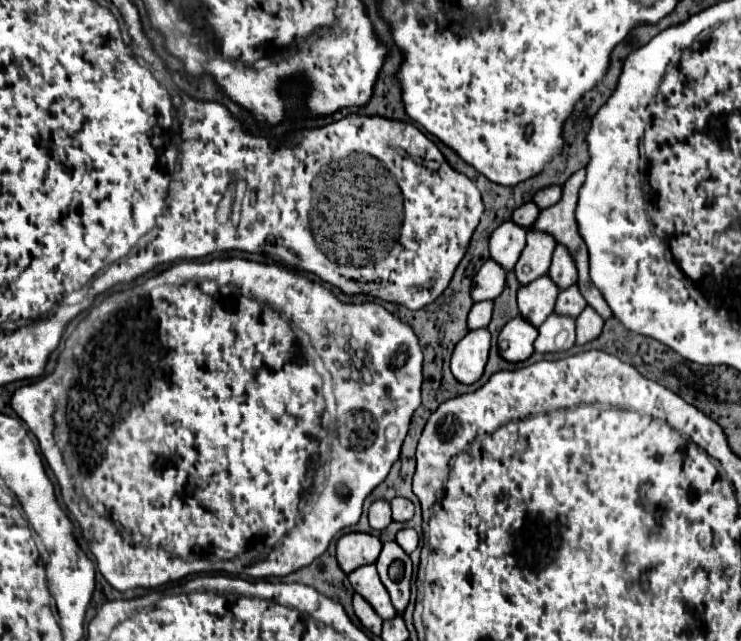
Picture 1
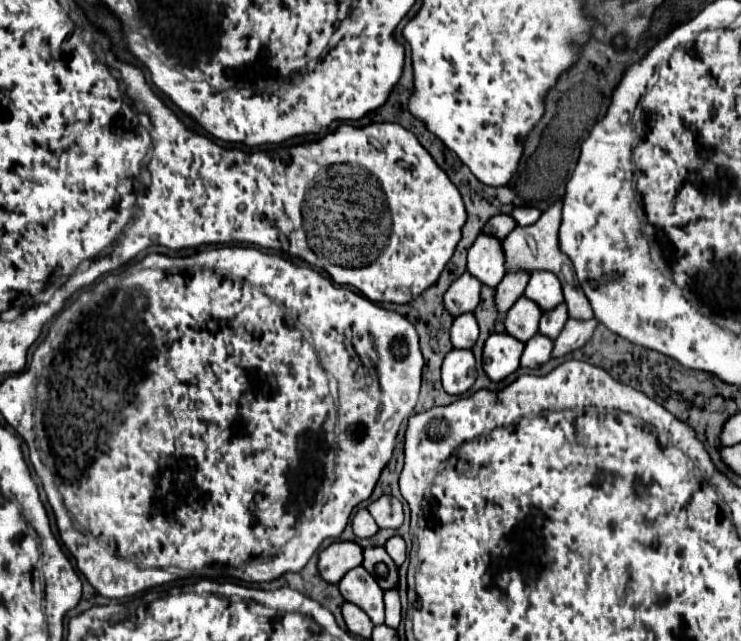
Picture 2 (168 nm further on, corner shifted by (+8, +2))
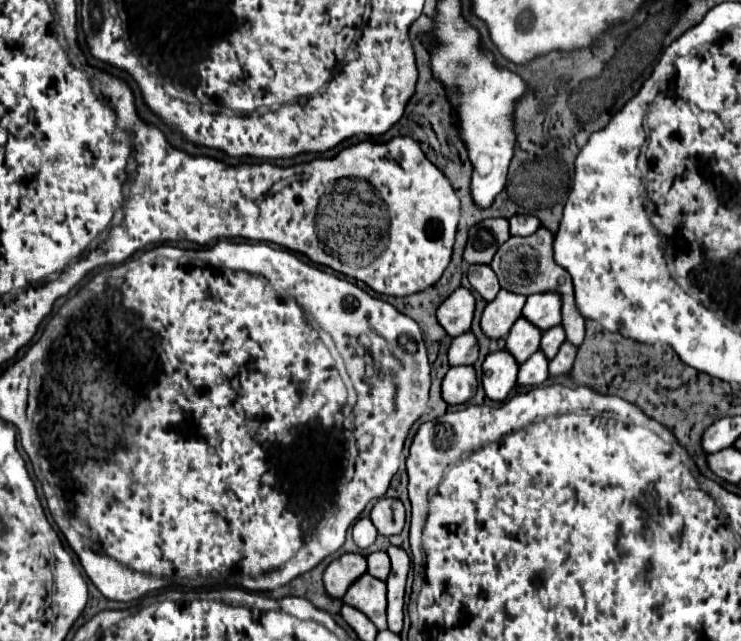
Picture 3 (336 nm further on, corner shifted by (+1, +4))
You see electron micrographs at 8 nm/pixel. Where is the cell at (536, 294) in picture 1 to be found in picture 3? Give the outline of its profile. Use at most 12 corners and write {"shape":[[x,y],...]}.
{"shape":[[519,318],[505,348],[523,364],[539,350],[541,332]]}

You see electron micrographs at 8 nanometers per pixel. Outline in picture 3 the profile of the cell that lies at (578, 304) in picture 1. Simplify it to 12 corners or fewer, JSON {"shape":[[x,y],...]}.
{"shape":[[559,326],[545,332],[541,352],[553,360],[563,342],[565,332]]}

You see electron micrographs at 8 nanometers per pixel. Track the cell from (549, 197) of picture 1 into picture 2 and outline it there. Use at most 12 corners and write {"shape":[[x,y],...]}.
{"shape":[[530,204],[512,210],[518,226],[534,224],[540,218],[540,208]]}

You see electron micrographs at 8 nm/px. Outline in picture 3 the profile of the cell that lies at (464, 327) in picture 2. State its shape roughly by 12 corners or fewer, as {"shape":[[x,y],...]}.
{"shape":[[471,332],[453,338],[449,366],[473,366],[479,354]]}

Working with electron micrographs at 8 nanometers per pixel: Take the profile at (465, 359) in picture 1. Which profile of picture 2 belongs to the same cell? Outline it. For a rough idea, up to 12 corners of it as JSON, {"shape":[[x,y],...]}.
{"shape":[[452,348],[442,364],[442,386],[464,394],[476,380],[472,350]]}

